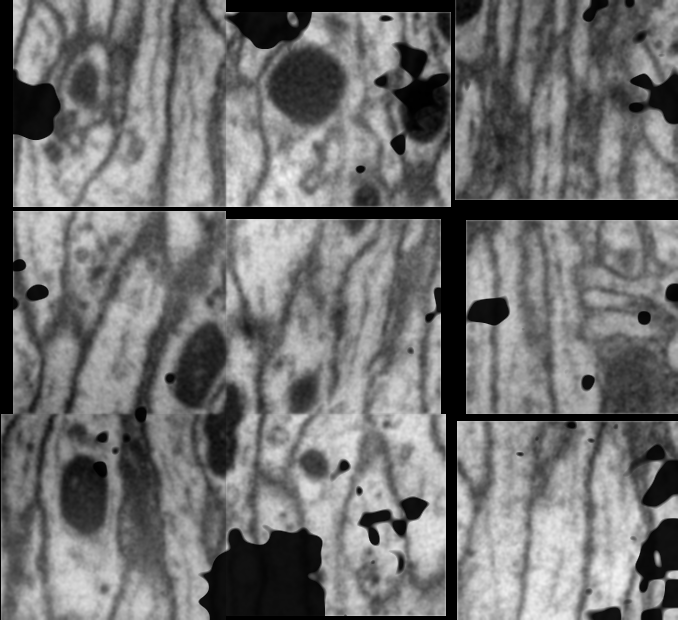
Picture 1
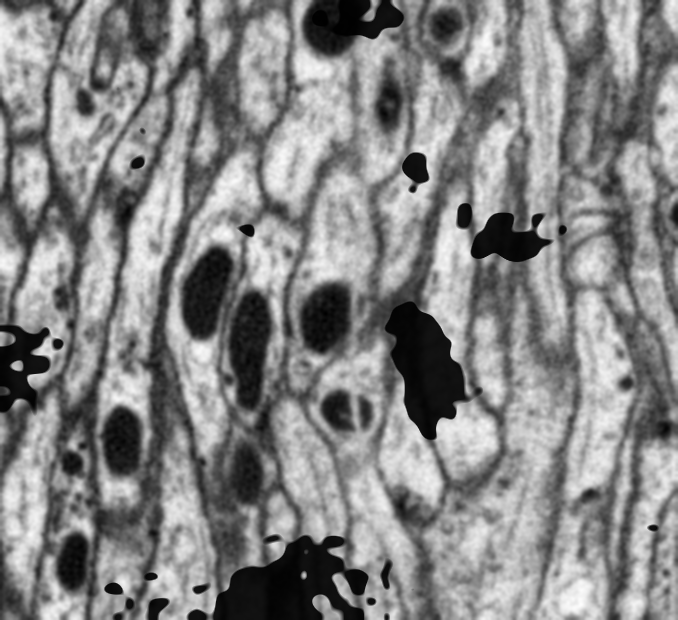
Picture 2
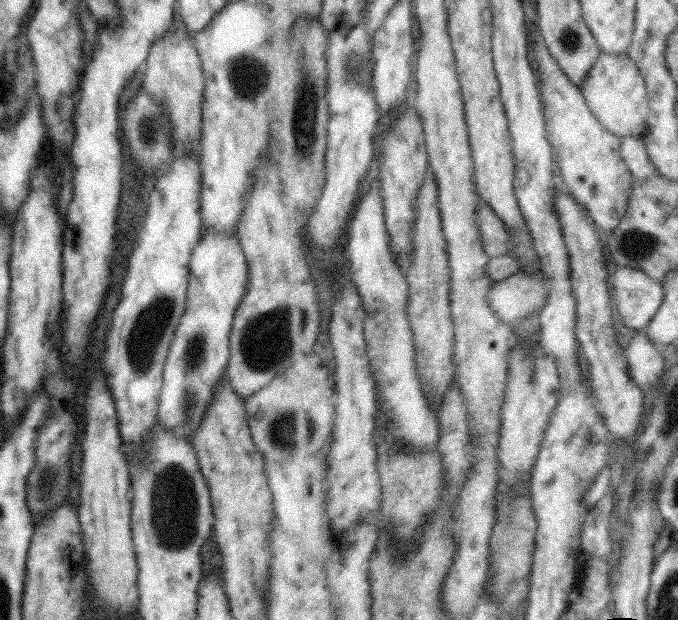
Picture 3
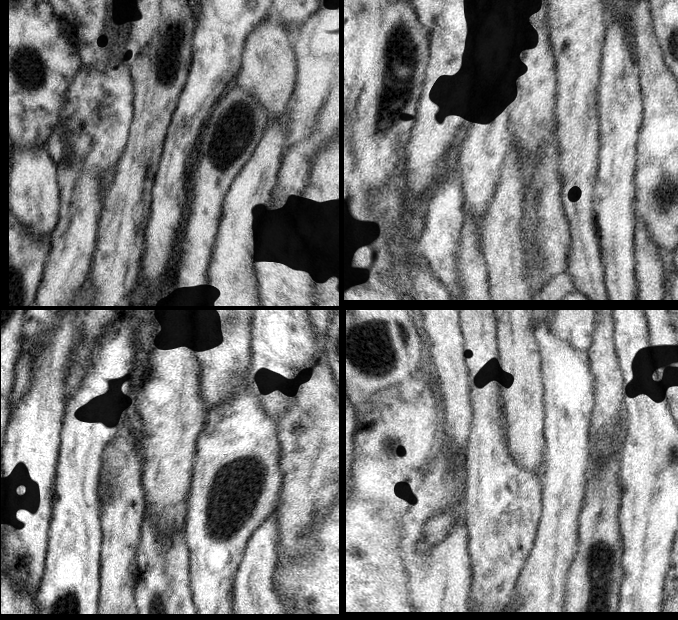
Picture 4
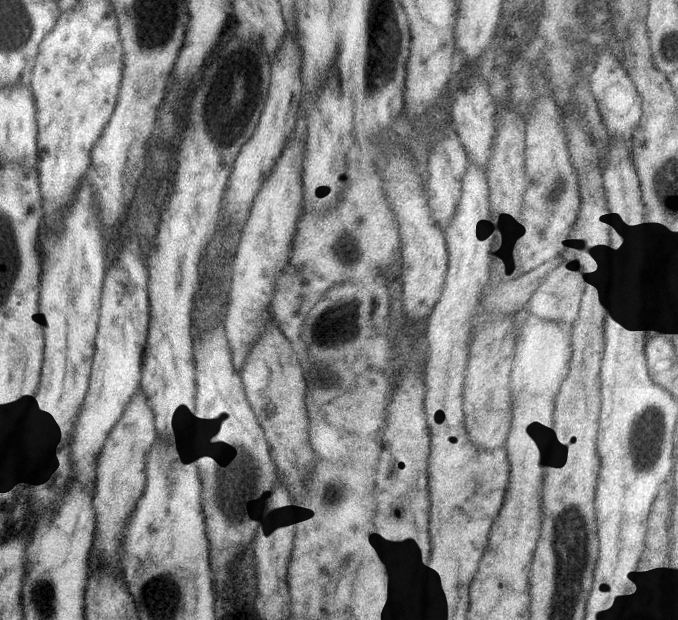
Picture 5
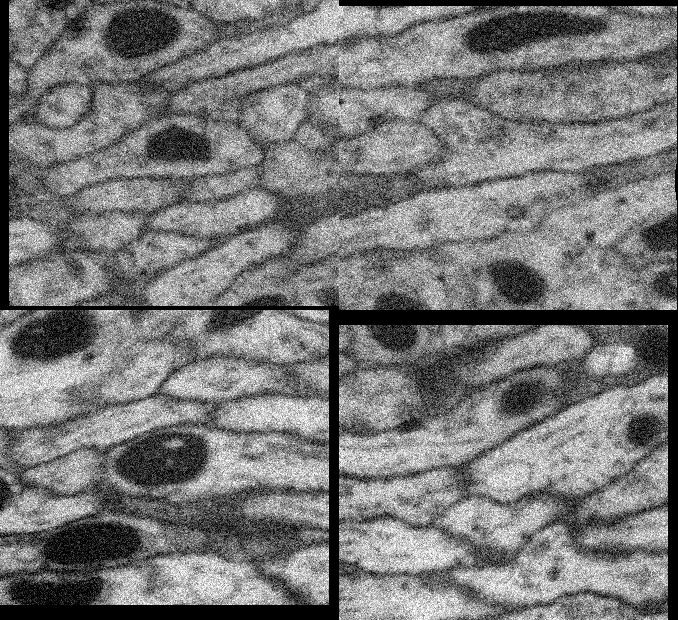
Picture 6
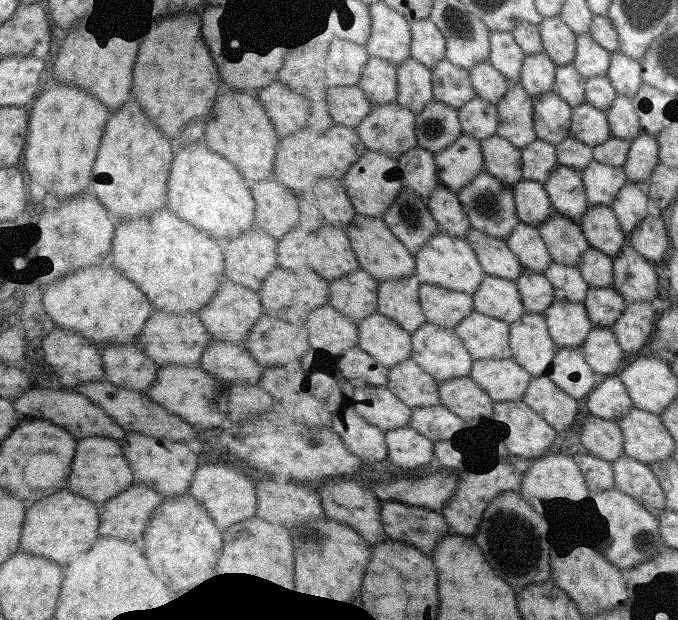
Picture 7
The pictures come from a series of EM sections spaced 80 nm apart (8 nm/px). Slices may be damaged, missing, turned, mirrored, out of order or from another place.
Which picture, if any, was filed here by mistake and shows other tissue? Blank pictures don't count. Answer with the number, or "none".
7

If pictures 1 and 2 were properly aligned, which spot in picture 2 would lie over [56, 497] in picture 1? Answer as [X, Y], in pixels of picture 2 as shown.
[97, 449]

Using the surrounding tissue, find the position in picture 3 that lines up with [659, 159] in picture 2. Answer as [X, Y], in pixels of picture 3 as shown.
[586, 198]

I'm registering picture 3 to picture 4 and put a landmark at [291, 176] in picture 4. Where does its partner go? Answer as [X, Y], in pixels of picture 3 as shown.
[220, 173]

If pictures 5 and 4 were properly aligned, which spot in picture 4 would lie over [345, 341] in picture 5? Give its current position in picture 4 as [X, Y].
[386, 361]

